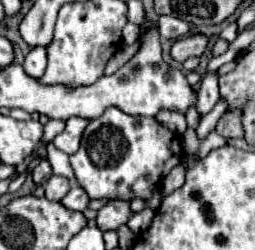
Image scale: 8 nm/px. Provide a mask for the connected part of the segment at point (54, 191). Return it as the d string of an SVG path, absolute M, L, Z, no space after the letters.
M52 176L46 184L46 198L48 200L62 200L66 196L66 192L70 190L70 182L68 178L60 178L60 176Z

